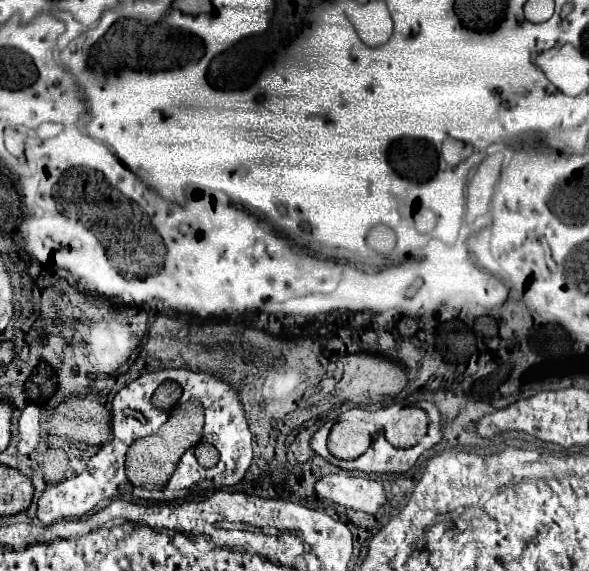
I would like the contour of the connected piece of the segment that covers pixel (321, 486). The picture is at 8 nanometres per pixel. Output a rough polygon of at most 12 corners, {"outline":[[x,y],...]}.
{"outline":[[322,477],[316,493],[336,505],[376,513],[386,501],[378,481]]}

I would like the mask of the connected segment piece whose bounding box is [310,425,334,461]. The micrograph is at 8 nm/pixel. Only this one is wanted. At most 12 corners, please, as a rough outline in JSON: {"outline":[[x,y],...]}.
{"outline":[[322,425],[310,439],[310,447],[326,461],[334,457],[326,449],[328,425]]}

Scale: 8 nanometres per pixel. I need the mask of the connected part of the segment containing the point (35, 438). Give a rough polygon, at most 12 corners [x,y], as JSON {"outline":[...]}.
{"outline":[[28,405],[18,417],[18,455],[40,441],[40,407]]}

